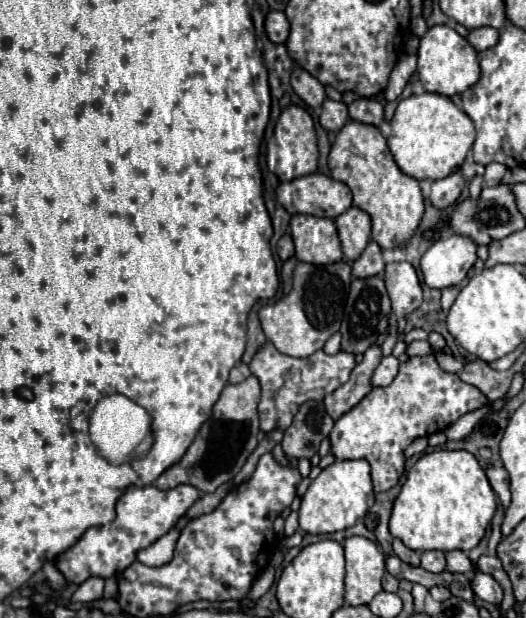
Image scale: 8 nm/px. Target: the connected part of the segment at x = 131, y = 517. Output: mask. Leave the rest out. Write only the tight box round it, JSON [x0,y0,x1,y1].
[56,485,200,585]

